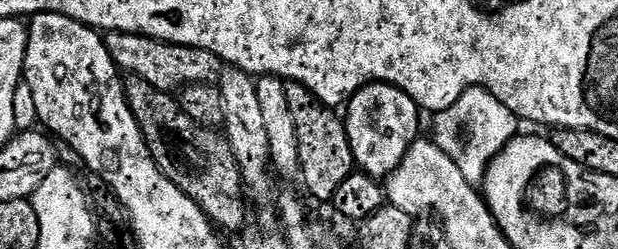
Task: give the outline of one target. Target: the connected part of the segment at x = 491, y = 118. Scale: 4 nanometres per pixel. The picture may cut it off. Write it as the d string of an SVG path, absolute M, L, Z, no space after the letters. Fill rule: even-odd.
M470 86L451 108L437 111L434 120L432 140L438 148L464 175L468 184L479 187L486 168L495 157L519 133L520 120L506 105L481 86ZM468 127L468 144L464 138Z

